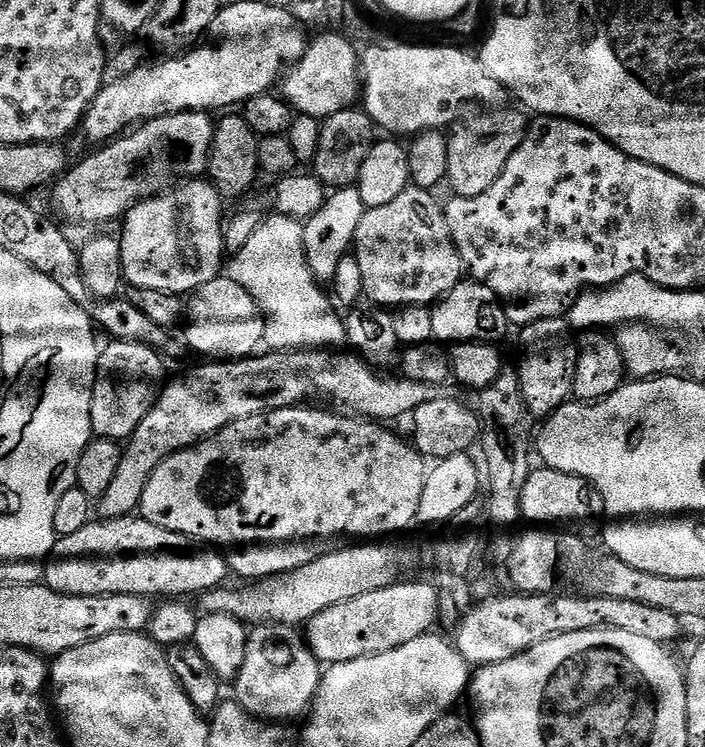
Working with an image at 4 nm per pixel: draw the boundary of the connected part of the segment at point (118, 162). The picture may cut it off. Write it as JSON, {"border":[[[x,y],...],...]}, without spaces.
{"border":[[[173,112],[160,116],[157,120],[143,121],[127,134],[92,150],[85,160],[80,160],[77,164],[75,161],[64,175],[55,181],[51,189],[52,204],[68,222],[97,226],[96,224],[104,224],[107,220],[119,221],[127,216],[137,202],[147,200],[149,196],[161,195],[167,189],[164,187],[171,182],[172,176],[203,177],[208,171],[215,129],[216,120],[207,112]]]}

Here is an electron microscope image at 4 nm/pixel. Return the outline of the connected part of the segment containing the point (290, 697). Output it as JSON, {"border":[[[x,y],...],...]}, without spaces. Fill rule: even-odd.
{"border":[[[257,624],[248,634],[246,658],[234,681],[234,700],[265,722],[299,721],[312,707],[321,675],[320,660],[308,649],[307,639],[297,629],[285,624]]]}

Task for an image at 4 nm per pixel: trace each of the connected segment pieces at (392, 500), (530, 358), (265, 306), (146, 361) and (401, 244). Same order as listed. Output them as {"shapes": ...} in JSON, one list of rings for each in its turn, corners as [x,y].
{"shapes":[[[[297,406],[270,410],[262,414],[254,414],[250,418],[238,418],[238,422],[230,422],[213,436],[207,436],[193,448],[182,448],[150,474],[150,482],[146,482],[146,490],[142,494],[138,512],[146,522],[154,522],[154,526],[162,526],[162,530],[170,530],[174,534],[187,536],[193,542],[204,546],[215,546],[217,549],[244,548],[241,552],[227,553],[229,569],[241,576],[241,581],[255,582],[267,580],[270,576],[282,576],[286,572],[293,572],[319,556],[324,556],[349,542],[368,542],[373,538],[388,538],[391,532],[404,532],[411,524],[417,523],[418,502],[422,499],[422,486],[426,486],[429,465],[425,457],[416,451],[411,443],[408,444],[400,436],[391,432],[391,427],[380,422],[373,422],[368,418],[357,418],[352,414],[339,416],[336,412],[323,412],[320,408]]],[[[546,318],[526,324],[519,332],[521,360],[518,375],[524,404],[534,418],[547,418],[573,399],[574,370],[580,353],[578,340],[564,318]]],[[[272,214],[272,217],[270,217],[269,220],[267,217],[267,219],[265,219],[263,222],[261,222],[260,225],[258,226],[258,230],[254,230],[254,235],[252,237],[250,237],[250,242],[246,242],[246,246],[242,246],[242,250],[238,250],[238,254],[236,256],[231,257],[231,259],[229,259],[227,261],[226,276],[227,276],[227,279],[233,280],[234,282],[238,282],[238,286],[242,286],[242,290],[246,290],[246,294],[250,294],[250,298],[254,298],[254,302],[258,306],[260,315],[264,317],[264,344],[267,345],[267,347],[269,349],[271,349],[271,351],[290,352],[293,350],[336,350],[336,349],[339,349],[341,347],[341,345],[343,345],[345,343],[345,341],[347,341],[348,335],[346,334],[346,330],[344,329],[344,321],[342,319],[341,313],[338,314],[335,312],[334,309],[332,309],[333,301],[330,299],[330,296],[329,296],[330,301],[328,301],[328,296],[326,293],[324,293],[327,291],[325,291],[325,289],[322,287],[320,281],[318,281],[314,278],[314,274],[312,273],[312,271],[310,270],[310,266],[306,262],[306,250],[304,249],[304,226],[303,226],[303,223],[301,223],[301,221],[294,219],[294,217],[281,216],[279,214]]],[[[112,340],[103,345],[96,363],[96,381],[90,398],[90,426],[93,437],[126,442],[138,430],[138,422],[156,406],[158,390],[166,383],[165,358],[142,342]]],[[[406,187],[398,198],[391,199],[386,206],[364,208],[360,213],[358,234],[354,241],[354,255],[358,267],[362,269],[364,296],[371,303],[389,310],[399,310],[410,306],[435,305],[447,292],[460,283],[466,269],[458,250],[452,241],[450,226],[446,226],[444,204],[436,201],[427,188]]]]}

